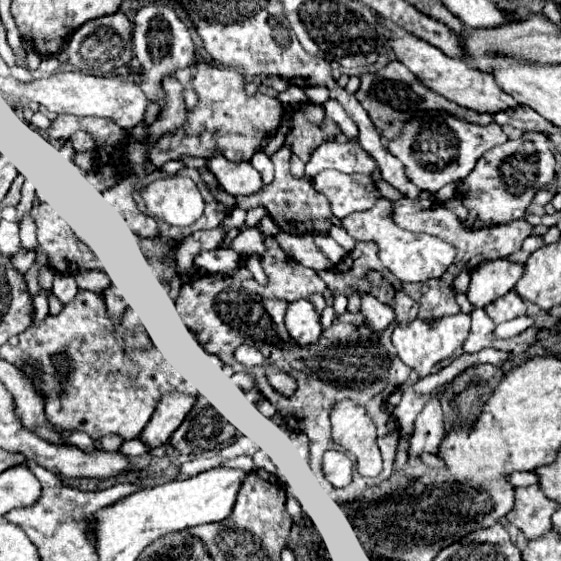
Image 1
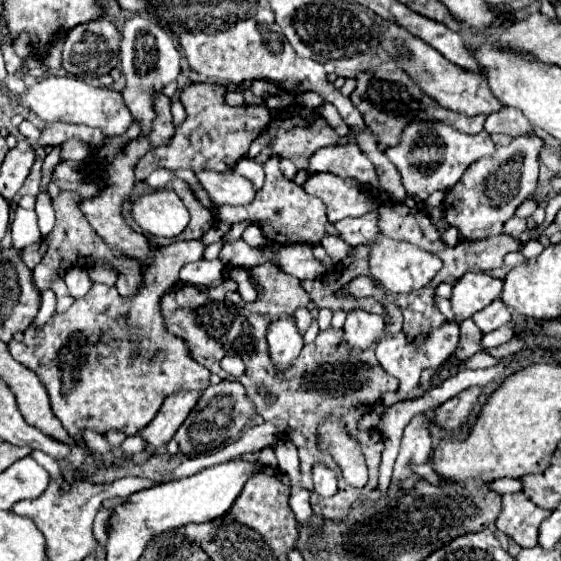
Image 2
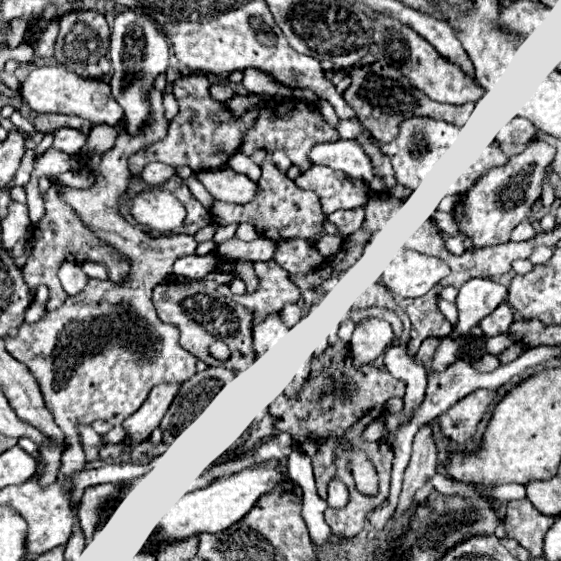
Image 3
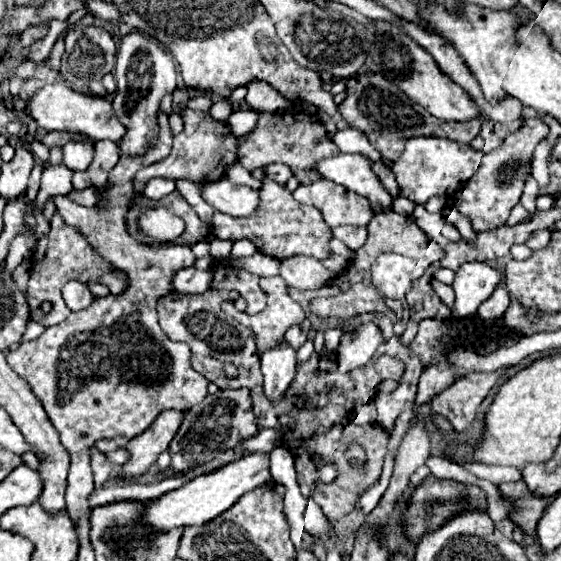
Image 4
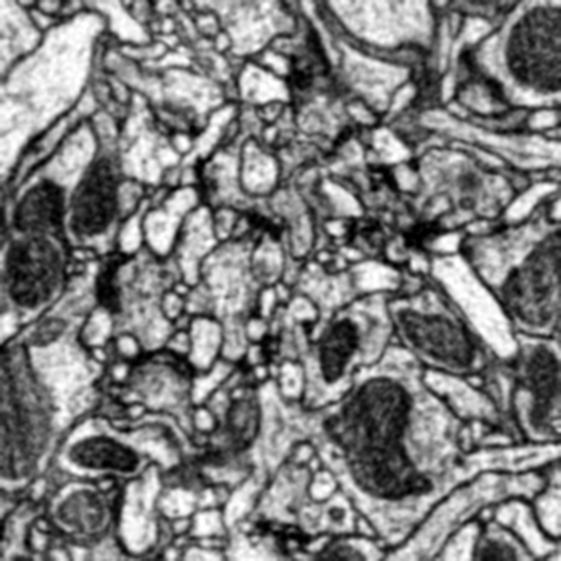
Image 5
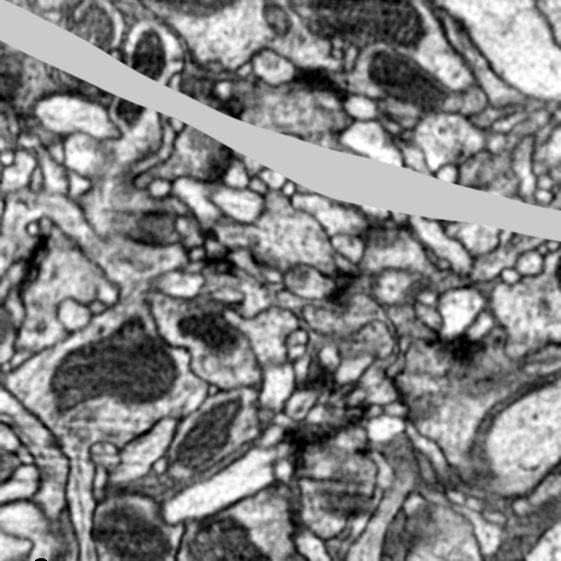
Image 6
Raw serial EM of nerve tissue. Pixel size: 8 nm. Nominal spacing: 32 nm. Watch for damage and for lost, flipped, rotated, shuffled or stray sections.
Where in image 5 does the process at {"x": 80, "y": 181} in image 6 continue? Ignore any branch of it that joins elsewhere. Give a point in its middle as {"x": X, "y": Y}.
{"x": 208, "y": 498}

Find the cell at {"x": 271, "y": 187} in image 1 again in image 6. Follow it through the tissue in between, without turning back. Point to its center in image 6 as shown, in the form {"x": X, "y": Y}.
{"x": 285, "y": 237}

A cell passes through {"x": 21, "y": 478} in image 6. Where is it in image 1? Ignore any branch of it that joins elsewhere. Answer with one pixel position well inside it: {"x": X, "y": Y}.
{"x": 17, "y": 487}

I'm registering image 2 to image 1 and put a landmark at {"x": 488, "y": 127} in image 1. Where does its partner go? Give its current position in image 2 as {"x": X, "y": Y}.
{"x": 478, "y": 134}

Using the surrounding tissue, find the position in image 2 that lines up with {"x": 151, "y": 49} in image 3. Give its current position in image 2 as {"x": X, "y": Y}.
{"x": 163, "y": 59}

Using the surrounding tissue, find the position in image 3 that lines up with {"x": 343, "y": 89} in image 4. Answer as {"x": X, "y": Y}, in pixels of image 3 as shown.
{"x": 344, "y": 77}

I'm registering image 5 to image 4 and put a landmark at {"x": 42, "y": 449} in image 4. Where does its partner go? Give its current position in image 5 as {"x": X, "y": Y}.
{"x": 478, "y": 500}

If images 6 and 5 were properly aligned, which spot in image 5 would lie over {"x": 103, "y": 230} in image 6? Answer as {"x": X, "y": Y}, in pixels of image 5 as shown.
{"x": 248, "y": 468}

